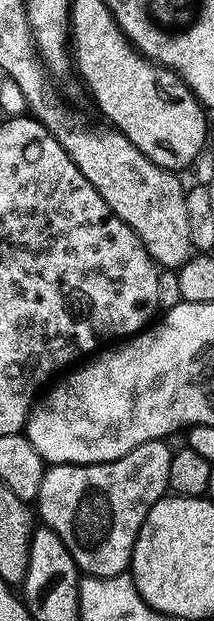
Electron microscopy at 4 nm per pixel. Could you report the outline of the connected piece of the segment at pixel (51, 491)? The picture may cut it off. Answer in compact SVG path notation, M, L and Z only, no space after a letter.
M152 439L131 449L131 453L106 463L54 463L46 466L43 481L39 481L35 511L40 522L50 527L59 535L59 541L67 545L78 571L94 579L115 577L129 571L139 529L149 510L160 499L164 499L169 491L174 448L168 447L167 444L165 439Z

